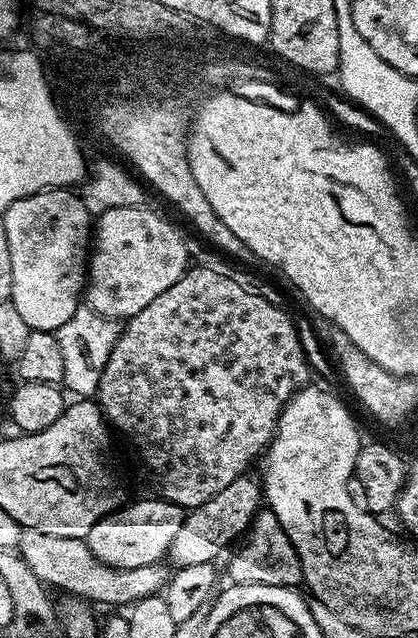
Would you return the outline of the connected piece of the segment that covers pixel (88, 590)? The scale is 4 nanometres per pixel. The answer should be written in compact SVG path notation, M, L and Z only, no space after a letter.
M22 529L16 553L27 560L31 572L39 576L44 586L54 591L66 590L67 593L74 594L77 600L89 604L98 602L101 606L113 606L109 608L129 608L139 600L160 595L171 577L170 567L164 561L147 564L143 568L119 570L103 564L101 560L95 560L85 538L60 538L38 530Z

